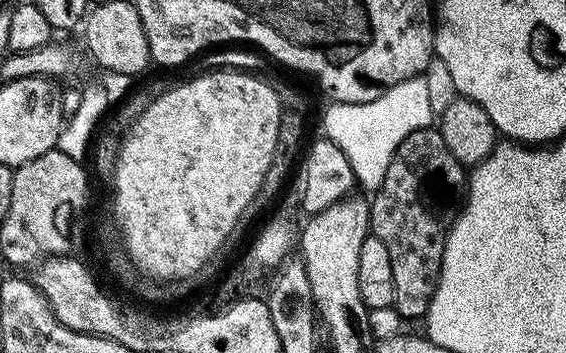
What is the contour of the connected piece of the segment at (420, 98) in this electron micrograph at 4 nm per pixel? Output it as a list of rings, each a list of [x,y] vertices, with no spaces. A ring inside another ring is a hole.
[[[419,76],[395,83],[395,87],[383,91],[379,99],[371,99],[371,103],[329,103],[325,109],[323,133],[347,155],[356,182],[363,183],[368,191],[375,191],[383,183],[383,175],[387,175],[387,167],[399,143],[403,143],[411,131],[430,128],[434,121],[427,83],[424,76]]]

